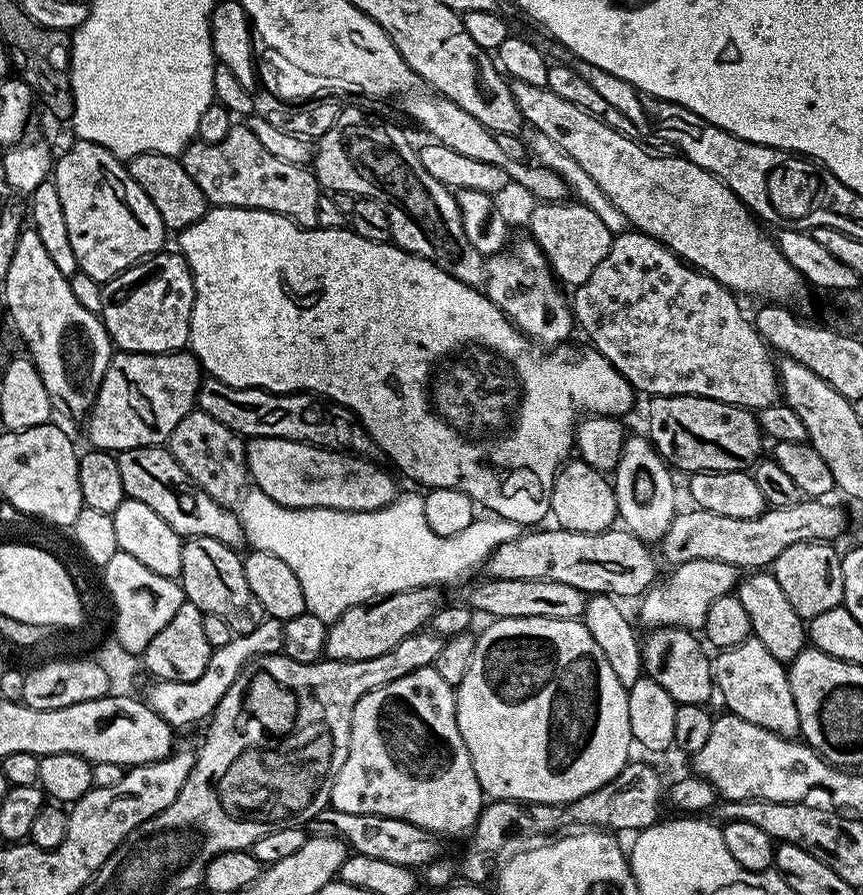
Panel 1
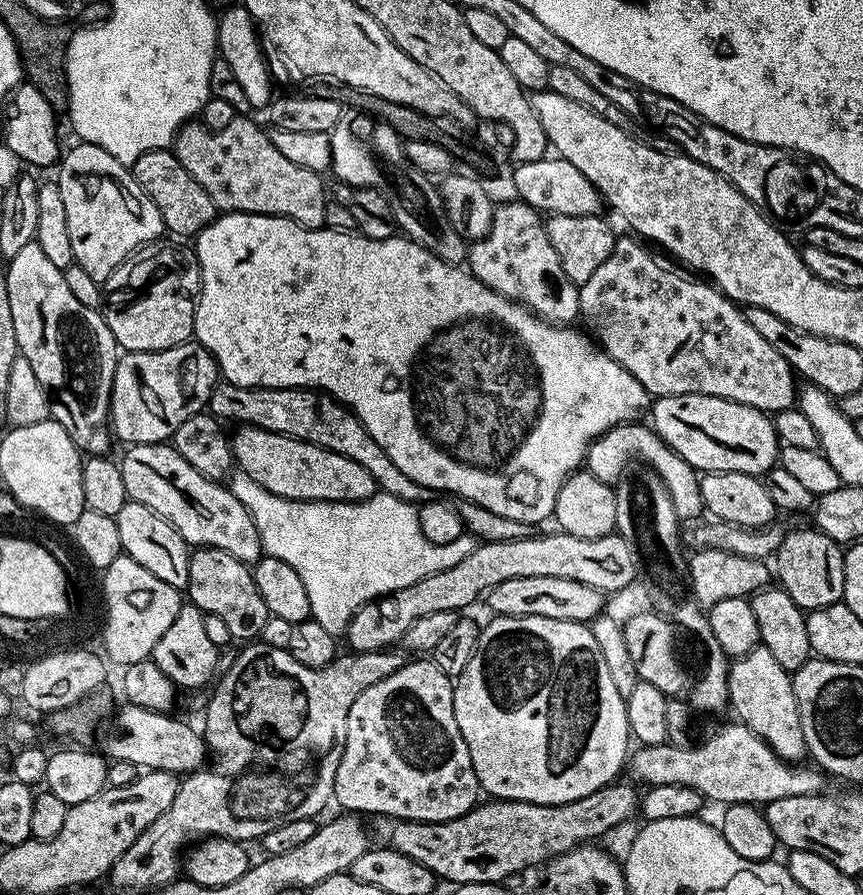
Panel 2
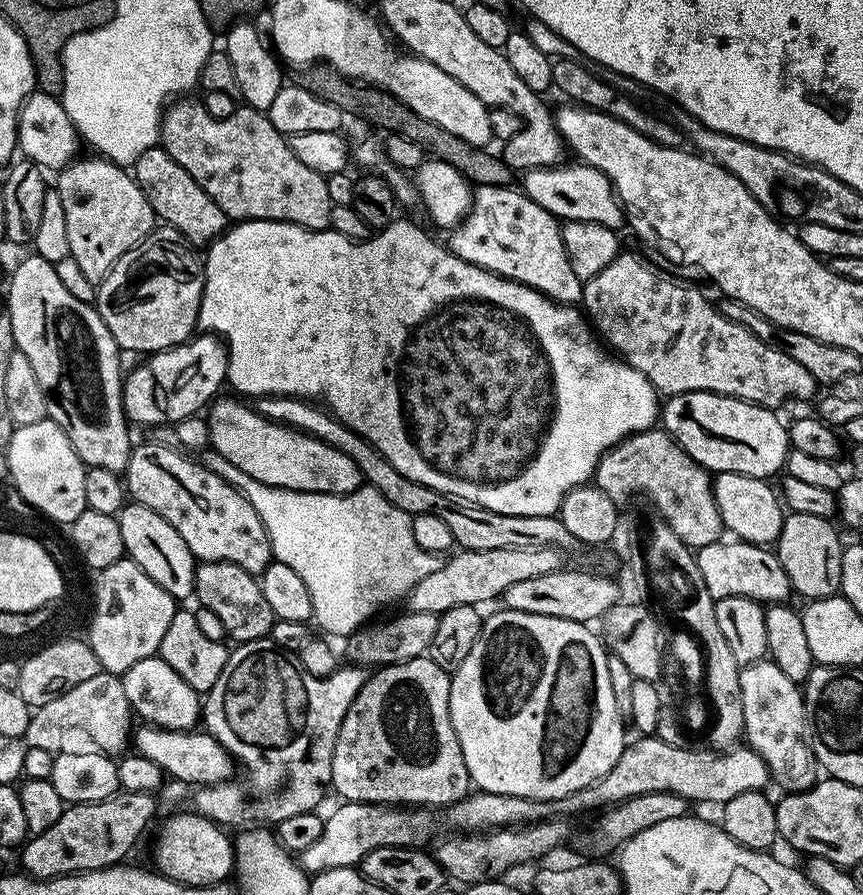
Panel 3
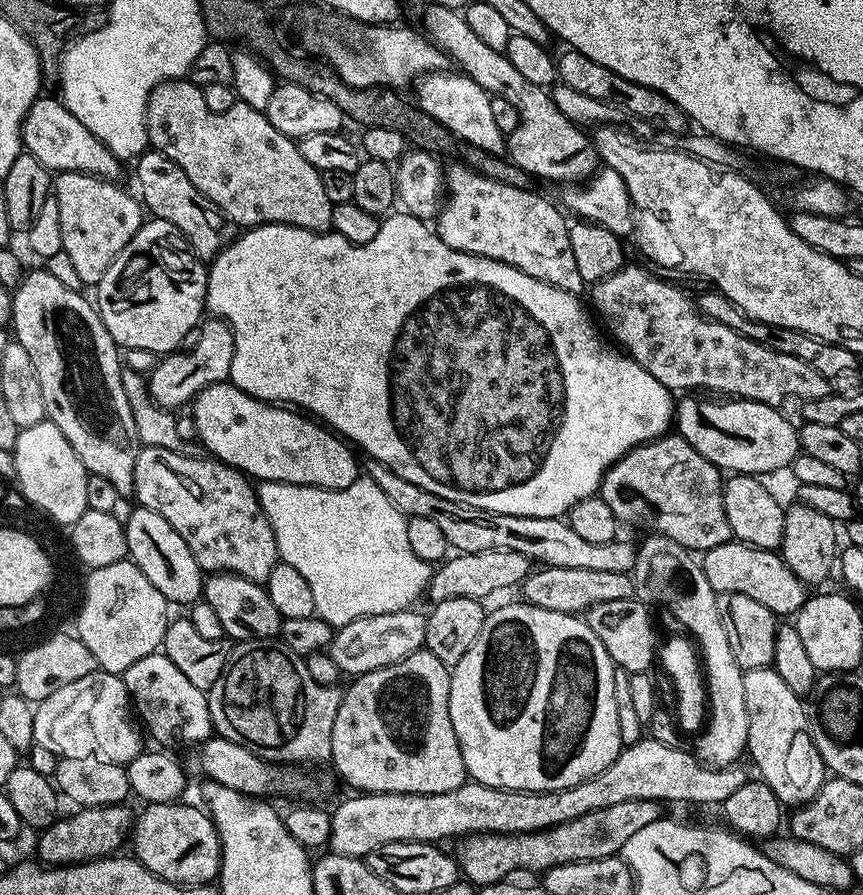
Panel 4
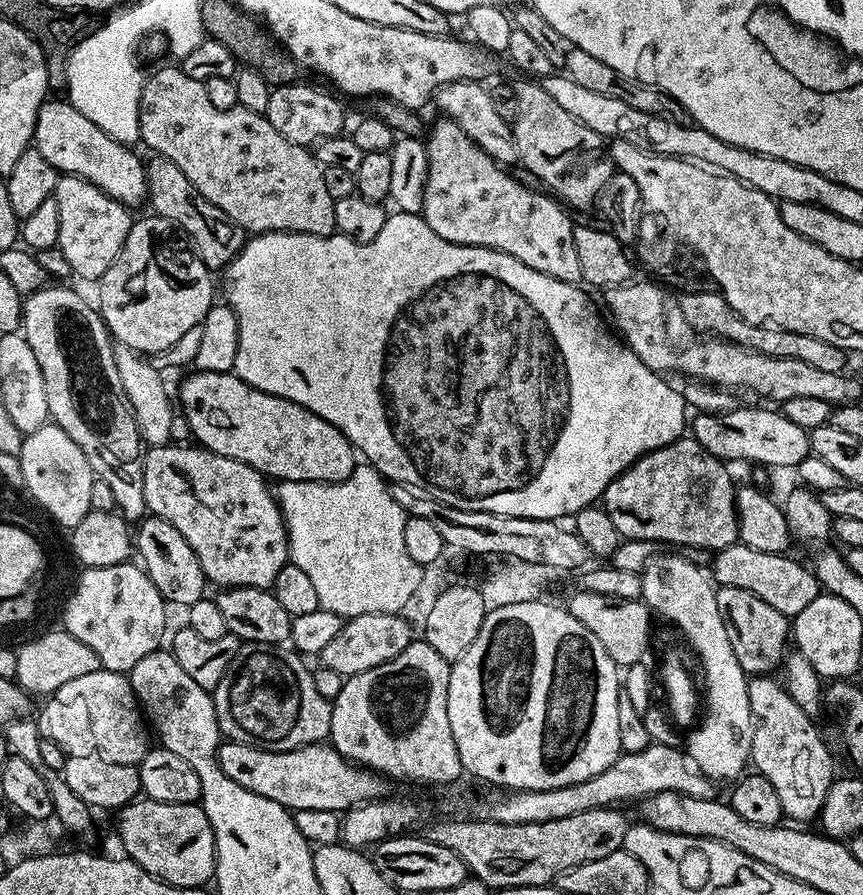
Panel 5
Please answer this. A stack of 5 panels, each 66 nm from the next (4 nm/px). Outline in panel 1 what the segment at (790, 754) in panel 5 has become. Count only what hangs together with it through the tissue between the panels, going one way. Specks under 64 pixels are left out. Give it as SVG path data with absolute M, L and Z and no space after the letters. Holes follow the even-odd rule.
M749 638L738 646L723 649L717 656L720 657L712 660L712 679L731 715L754 722L754 726L762 726L779 736L800 736L798 706L794 706L794 694L790 694L788 669L762 642Z

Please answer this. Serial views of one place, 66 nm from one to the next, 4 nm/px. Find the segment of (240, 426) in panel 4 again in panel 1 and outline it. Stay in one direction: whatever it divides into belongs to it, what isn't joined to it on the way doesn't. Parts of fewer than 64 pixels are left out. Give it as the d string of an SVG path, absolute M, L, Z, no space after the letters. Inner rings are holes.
M251 437L244 453L248 475L255 487L262 489L284 508L329 508L347 512L378 510L398 495L396 480L383 472L377 461L346 452L331 452L313 444L286 438Z

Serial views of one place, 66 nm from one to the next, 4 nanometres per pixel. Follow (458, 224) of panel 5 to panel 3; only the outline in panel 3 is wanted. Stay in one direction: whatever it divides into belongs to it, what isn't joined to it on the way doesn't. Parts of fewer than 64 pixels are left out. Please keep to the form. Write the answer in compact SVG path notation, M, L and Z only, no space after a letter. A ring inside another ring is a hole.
M512 186L477 187L467 218L451 229L451 252L474 266L530 286L557 304L579 305L584 298L584 286L578 274L574 274L574 266L570 266L560 233L561 221L542 210L542 206L523 191L514 189Z

